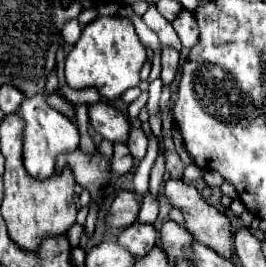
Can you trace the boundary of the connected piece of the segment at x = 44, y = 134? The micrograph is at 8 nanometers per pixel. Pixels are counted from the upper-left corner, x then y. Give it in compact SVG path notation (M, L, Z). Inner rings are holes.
M25 98L19 108L23 120L25 120L25 144L23 144L23 160L25 168L33 178L49 178L55 172L57 156L59 154L71 154L71 150L79 148L79 132L77 128L55 108L47 106L43 98Z

